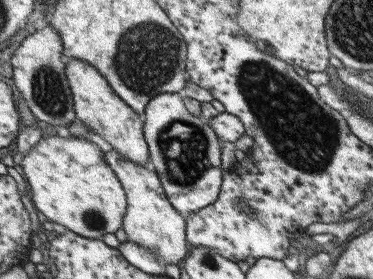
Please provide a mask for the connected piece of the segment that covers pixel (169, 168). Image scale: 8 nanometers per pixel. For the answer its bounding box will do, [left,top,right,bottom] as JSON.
[145,93,224,218]

